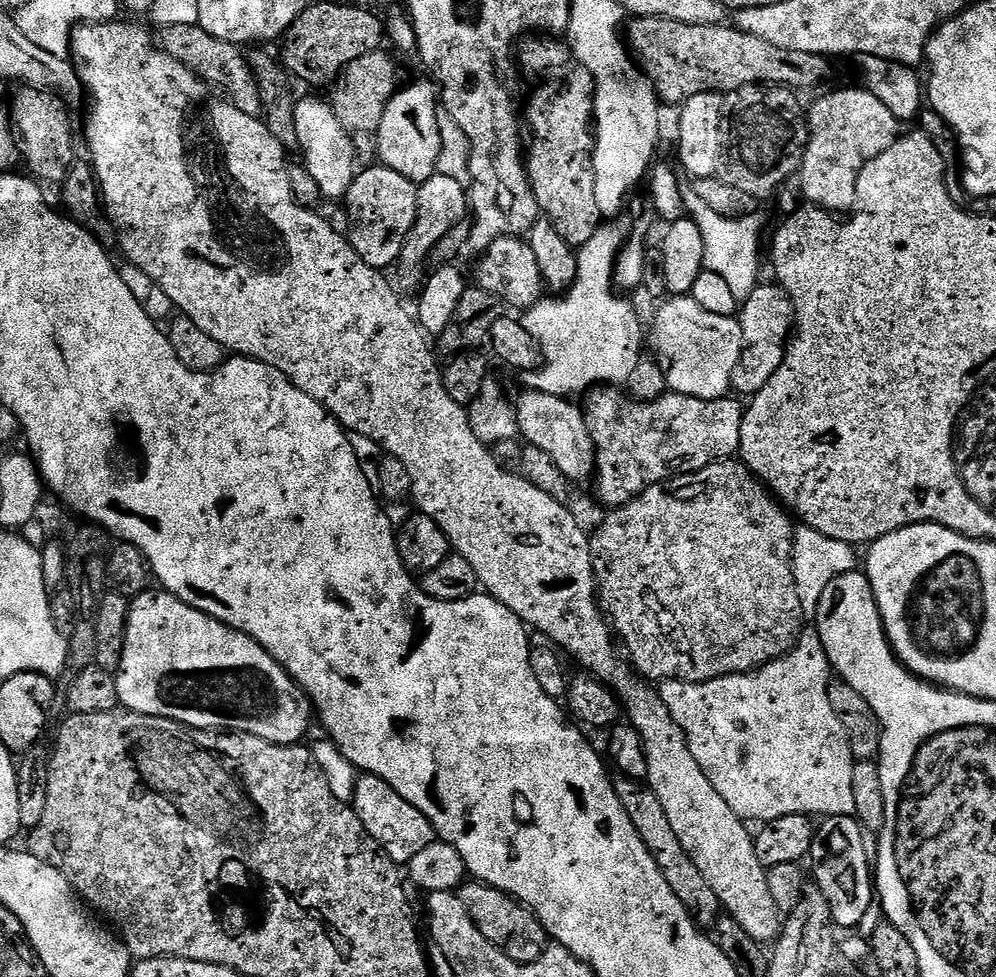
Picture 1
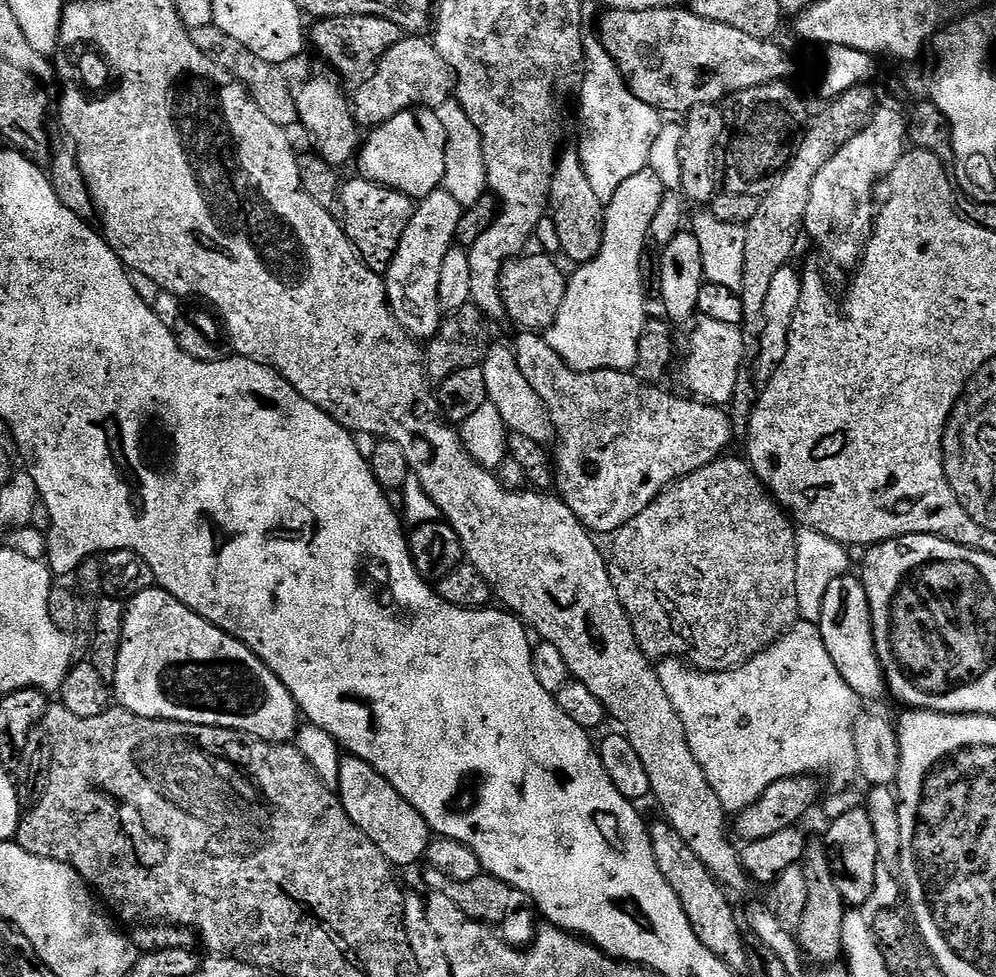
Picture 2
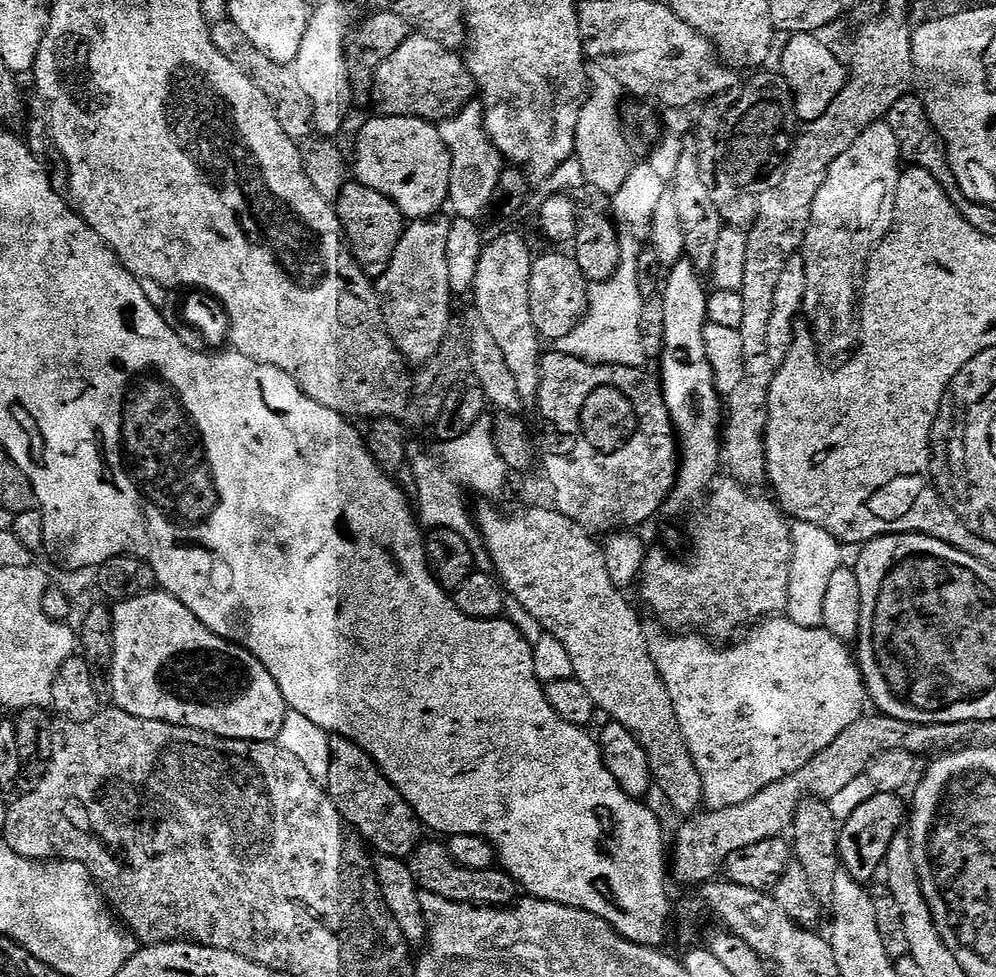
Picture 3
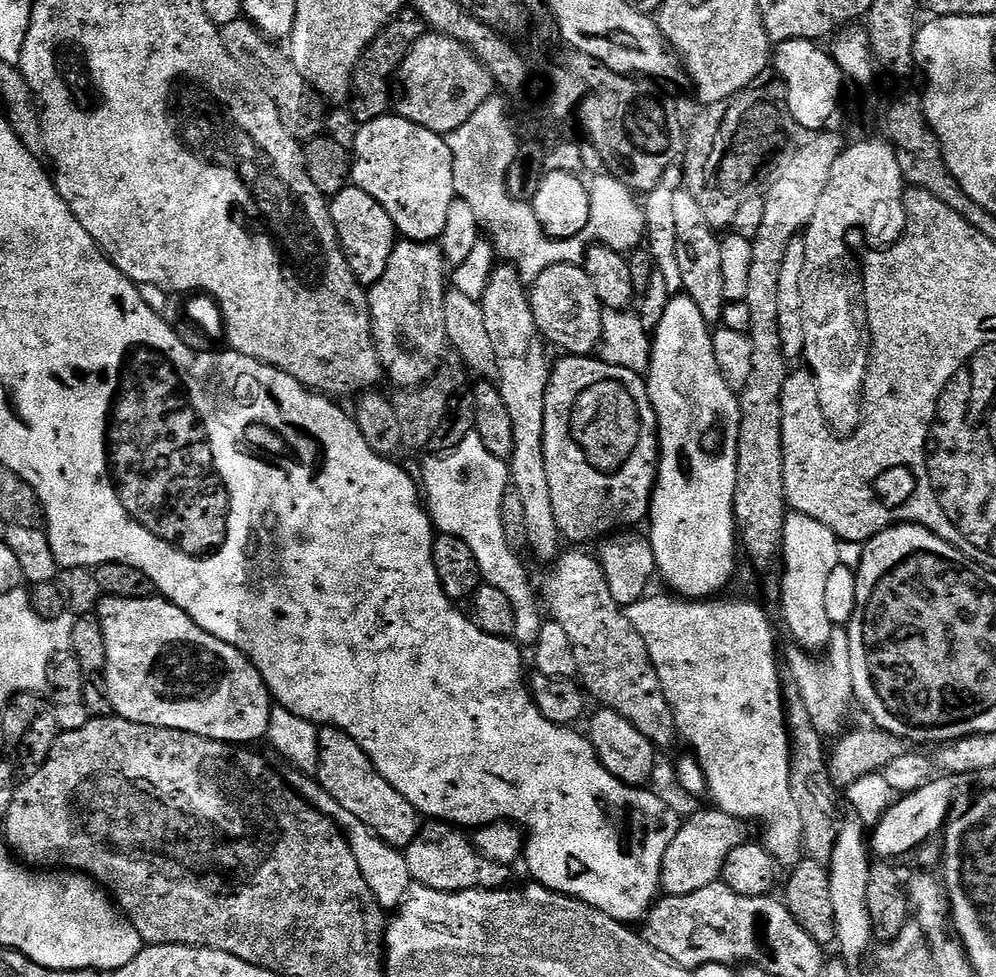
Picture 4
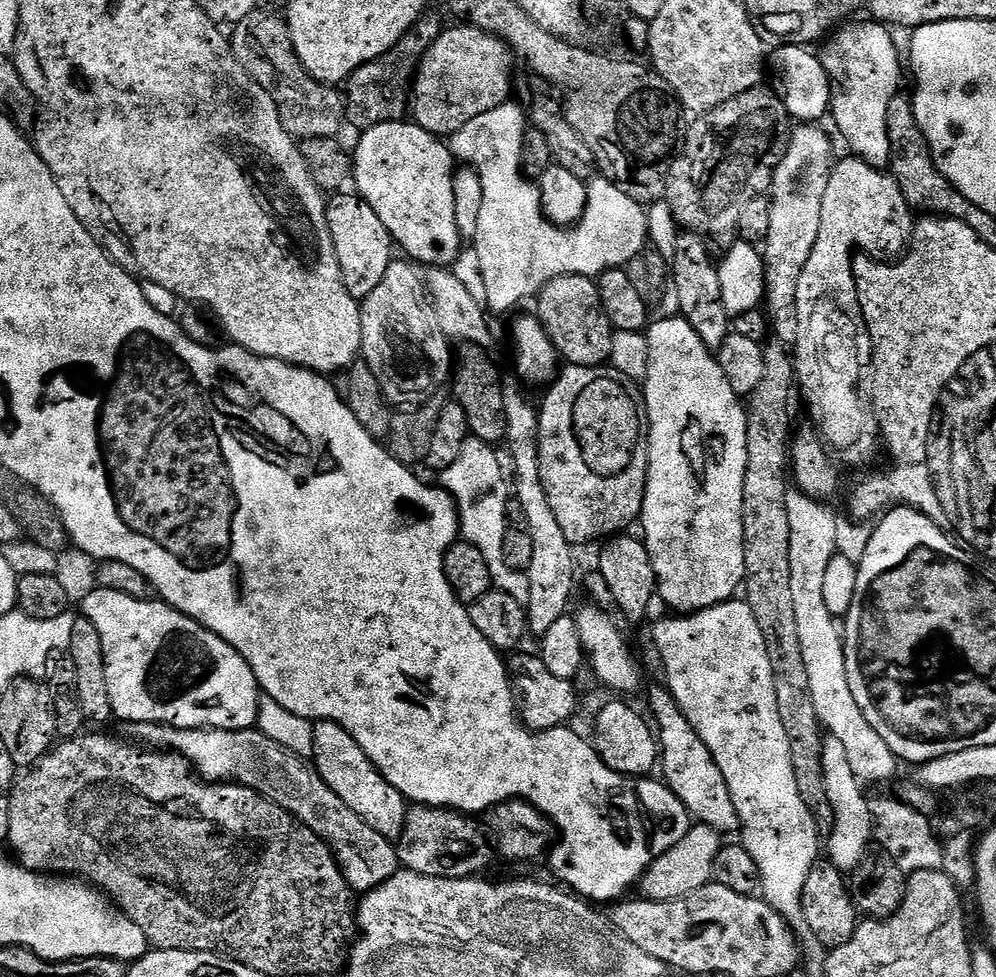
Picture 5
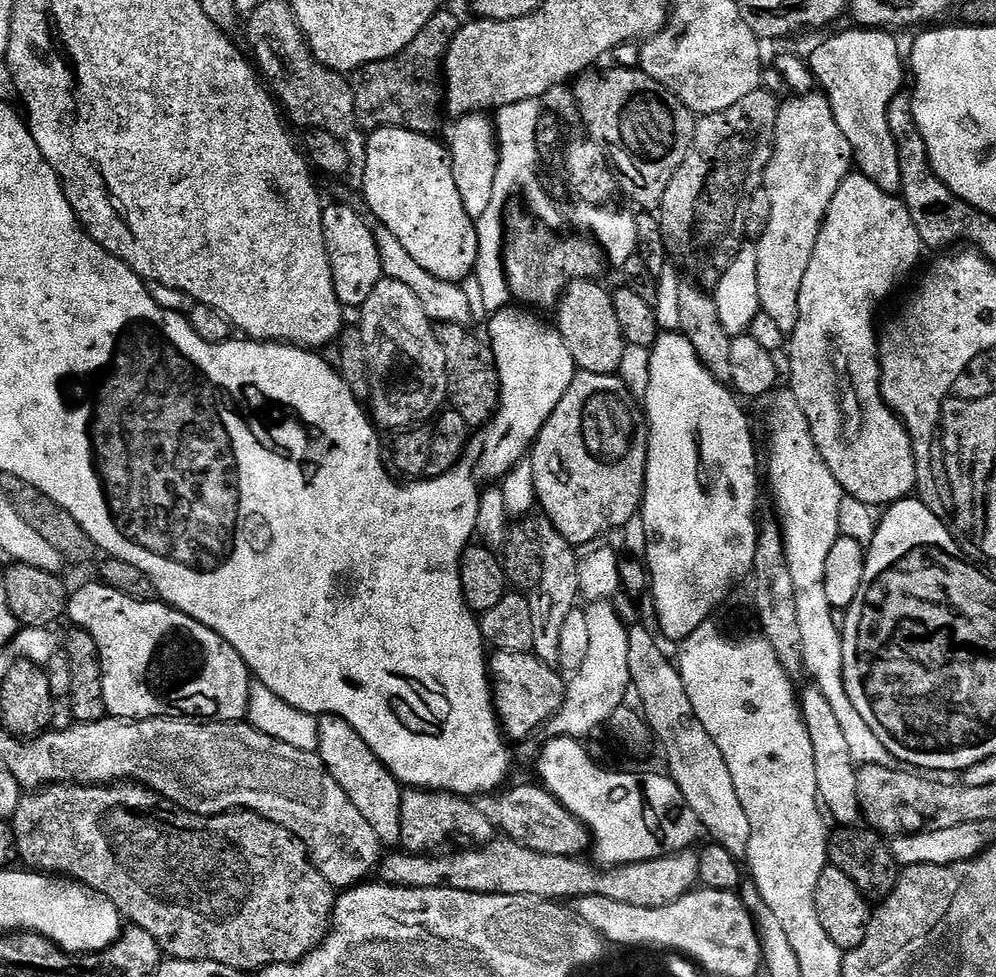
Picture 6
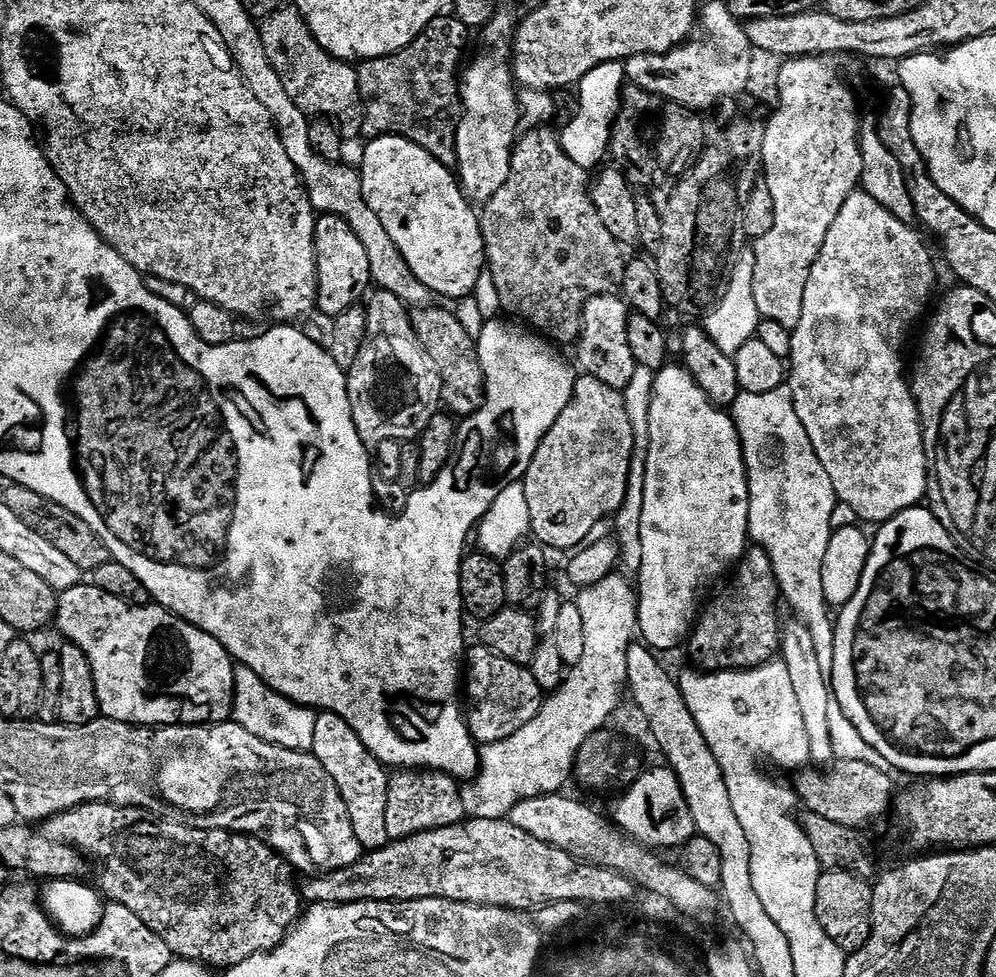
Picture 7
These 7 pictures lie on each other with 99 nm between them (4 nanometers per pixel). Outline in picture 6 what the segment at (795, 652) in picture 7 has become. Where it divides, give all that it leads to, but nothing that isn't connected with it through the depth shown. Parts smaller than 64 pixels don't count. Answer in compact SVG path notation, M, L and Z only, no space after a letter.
M808 686L798 700L800 714L804 718L804 726L810 736L812 757L814 758L814 774L816 775L816 791L823 807L840 826L852 826L855 820L861 819L862 813L859 804L856 802L856 773L857 769L852 768L854 757L848 748L846 736L842 734L842 728L834 714L832 707L826 702L823 694L818 688Z

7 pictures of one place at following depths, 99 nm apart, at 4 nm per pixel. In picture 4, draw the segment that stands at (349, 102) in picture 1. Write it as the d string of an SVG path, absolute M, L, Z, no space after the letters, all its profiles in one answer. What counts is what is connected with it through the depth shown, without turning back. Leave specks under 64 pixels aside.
M429 31L412 43L411 50L404 55L404 61L394 75L395 115L406 118L426 130L437 132L445 138L454 130L458 130L458 126L462 126L462 122L466 122L470 114L474 114L474 110L478 110L478 106L482 106L482 102L486 102L486 98L493 95L493 78L471 50L462 42L441 36L434 31Z

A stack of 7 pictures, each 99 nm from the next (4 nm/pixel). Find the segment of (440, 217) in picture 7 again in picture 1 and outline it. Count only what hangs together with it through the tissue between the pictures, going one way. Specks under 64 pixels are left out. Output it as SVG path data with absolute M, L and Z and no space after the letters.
M431 79L428 80L420 80L417 84L410 85L409 88L401 87L393 96L391 103L388 104L386 114L382 118L382 126L374 133L374 140L380 147L379 163L390 170L398 170L398 174L410 178L417 186L437 175L436 167L442 154L442 134L438 126L442 104L438 99L437 85Z

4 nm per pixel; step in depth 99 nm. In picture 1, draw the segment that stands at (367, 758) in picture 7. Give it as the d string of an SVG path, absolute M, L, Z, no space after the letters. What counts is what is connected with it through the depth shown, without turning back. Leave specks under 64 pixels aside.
M364 774L357 779L354 807L362 826L366 826L370 838L378 842L381 850L397 866L407 866L416 854L426 850L426 846L430 846L437 839L437 834L426 814L410 806L410 802L406 802L406 798L402 798L402 794L394 790L394 786L390 786L377 776Z

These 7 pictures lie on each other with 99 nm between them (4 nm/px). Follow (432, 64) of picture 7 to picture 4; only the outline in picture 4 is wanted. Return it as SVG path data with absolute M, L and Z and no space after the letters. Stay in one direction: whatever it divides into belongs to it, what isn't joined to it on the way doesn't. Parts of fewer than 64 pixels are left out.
M408 10L387 24L374 38L374 42L364 49L364 55L352 70L350 81L350 105L352 104L352 116L357 125L369 124L389 111L390 79L404 61L404 55L411 50L412 43L425 34L424 21L415 11Z

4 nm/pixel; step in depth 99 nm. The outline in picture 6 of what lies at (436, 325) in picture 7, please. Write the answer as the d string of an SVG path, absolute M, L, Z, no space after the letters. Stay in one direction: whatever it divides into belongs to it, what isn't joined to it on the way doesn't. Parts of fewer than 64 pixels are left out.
M441 324L436 328L436 338L442 346L445 355L446 370L448 371L448 395L446 404L451 411L458 413L467 422L469 429L479 430L492 419L498 403L498 381L496 364L492 360L492 349L483 339L480 340L462 324Z

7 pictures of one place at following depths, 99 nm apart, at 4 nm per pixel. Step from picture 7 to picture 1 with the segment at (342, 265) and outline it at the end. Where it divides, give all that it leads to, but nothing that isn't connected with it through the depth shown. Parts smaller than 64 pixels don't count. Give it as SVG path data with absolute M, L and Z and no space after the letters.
M375 166L357 171L356 182L352 185L346 204L352 207L352 220L356 223L356 233L350 236L352 249L362 257L372 268L388 270L392 263L399 261L404 255L404 248L408 245L412 235L412 227L416 225L418 214L418 200L420 189L410 178L398 174L398 170L390 170L383 166Z

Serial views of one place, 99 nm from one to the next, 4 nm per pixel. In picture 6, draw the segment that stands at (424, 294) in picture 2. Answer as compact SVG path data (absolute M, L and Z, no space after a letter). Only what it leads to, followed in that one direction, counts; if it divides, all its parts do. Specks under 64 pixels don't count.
M381 278L378 286L370 290L370 298L366 298L358 315L360 315L358 327L364 343L364 362L368 374L367 407L370 409L372 424L380 430L383 428L409 430L423 425L423 420L431 421L441 411L448 395L448 371L442 346L436 338L436 328L433 321L428 319L426 310L422 310L418 298L414 298L410 288L402 286L402 282Z

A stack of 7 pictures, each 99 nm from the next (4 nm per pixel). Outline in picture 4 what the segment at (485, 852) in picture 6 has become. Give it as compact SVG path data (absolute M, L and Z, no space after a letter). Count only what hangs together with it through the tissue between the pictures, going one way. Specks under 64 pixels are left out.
M719 810L712 812L696 812L688 821L677 827L672 840L666 846L666 854L662 858L660 867L660 887L667 895L681 896L682 894L694 894L694 890L702 890L706 886L717 883L720 880L720 871L726 862L726 854L742 846L748 839L745 821L734 818L730 814Z

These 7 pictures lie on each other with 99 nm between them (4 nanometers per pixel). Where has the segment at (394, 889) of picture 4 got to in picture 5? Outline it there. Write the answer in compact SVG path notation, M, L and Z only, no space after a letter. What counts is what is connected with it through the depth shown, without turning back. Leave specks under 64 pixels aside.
M138 724L135 725L134 732L136 732L137 741L145 740L140 742L153 749L168 749L179 754L205 781L243 784L245 788L253 788L258 794L282 806L282 810L286 810L295 820L305 824L317 838L328 845L329 852L336 857L336 863L340 865L340 873L346 878L353 893L363 894L374 891L401 867L396 853L396 844L393 841L387 840L382 834L375 832L365 820L358 818L358 814L354 814L354 810L350 810L350 806L346 806L346 802L342 802L342 798L338 798L338 794L334 794L334 790L326 786L326 782L305 757L295 756L293 752L286 750L286 746L278 746L278 742L266 738L266 734L262 734L256 728L222 730L221 728L169 728L162 724Z

